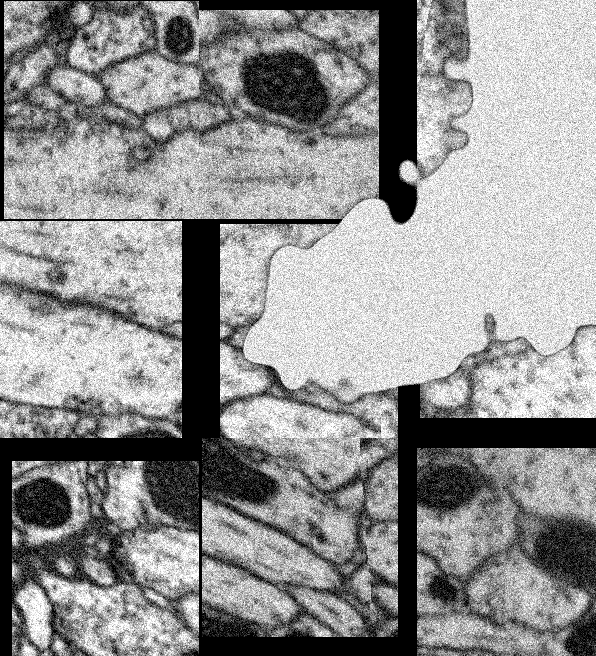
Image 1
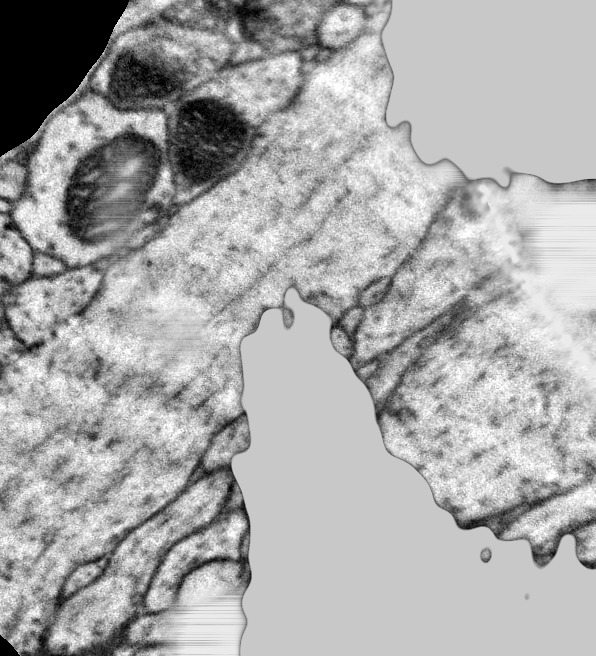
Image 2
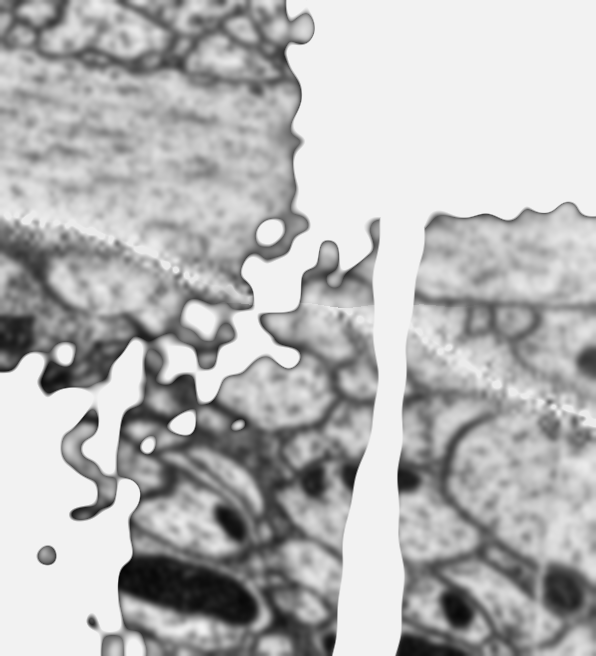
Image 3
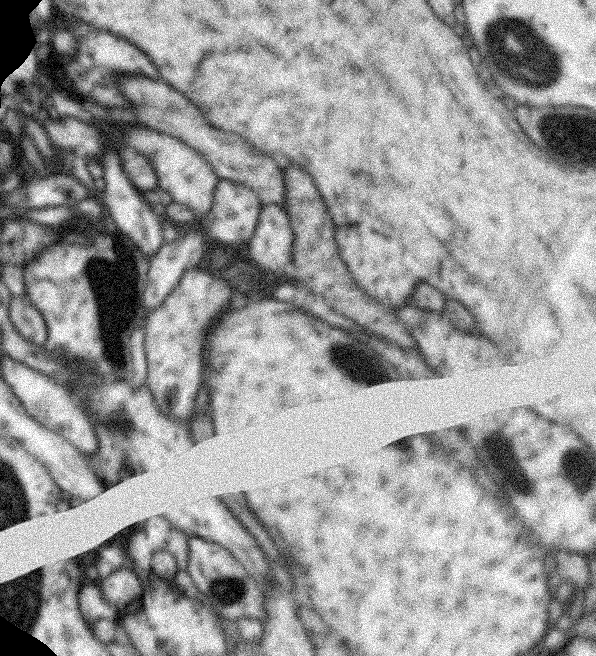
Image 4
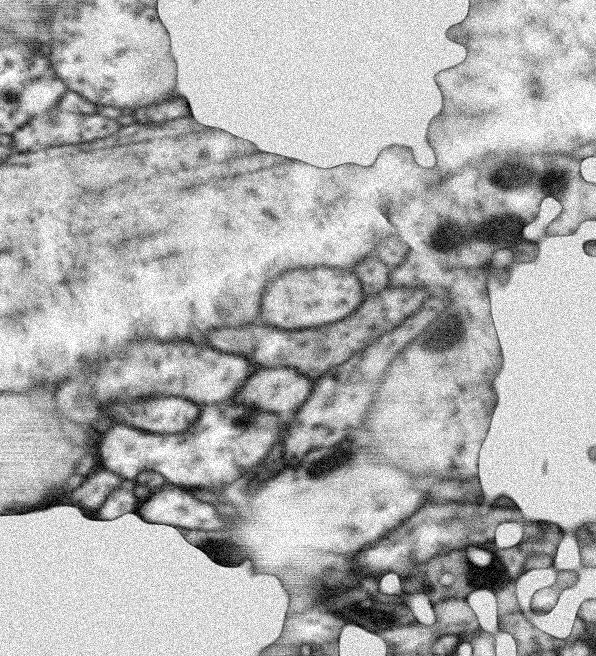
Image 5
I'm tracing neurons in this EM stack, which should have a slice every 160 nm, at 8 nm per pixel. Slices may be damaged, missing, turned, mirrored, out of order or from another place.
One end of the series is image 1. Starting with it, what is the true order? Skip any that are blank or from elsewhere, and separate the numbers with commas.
1, 3, 5, 4, 2

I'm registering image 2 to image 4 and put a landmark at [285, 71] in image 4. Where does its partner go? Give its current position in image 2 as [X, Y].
[138, 442]

